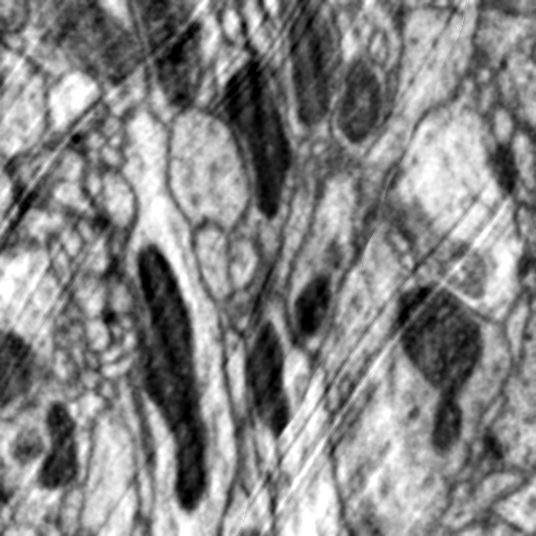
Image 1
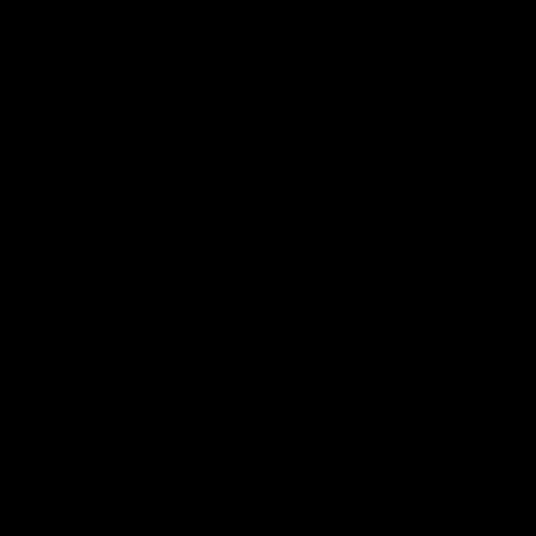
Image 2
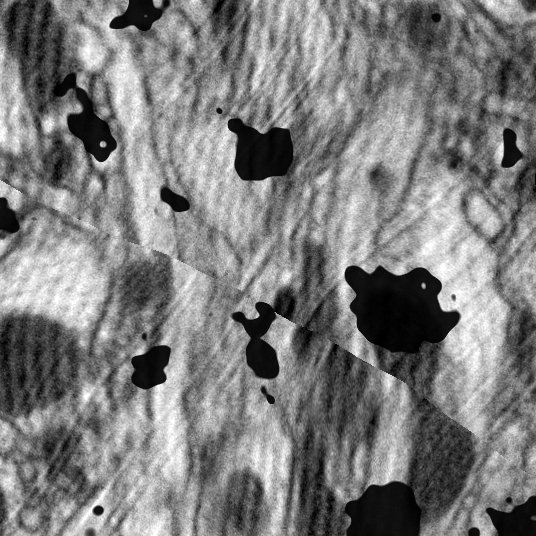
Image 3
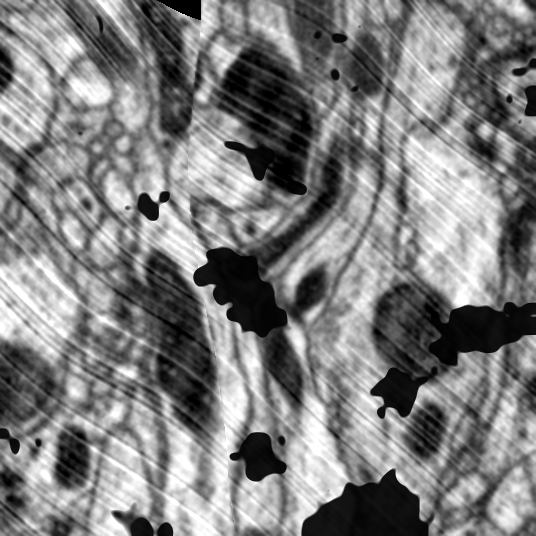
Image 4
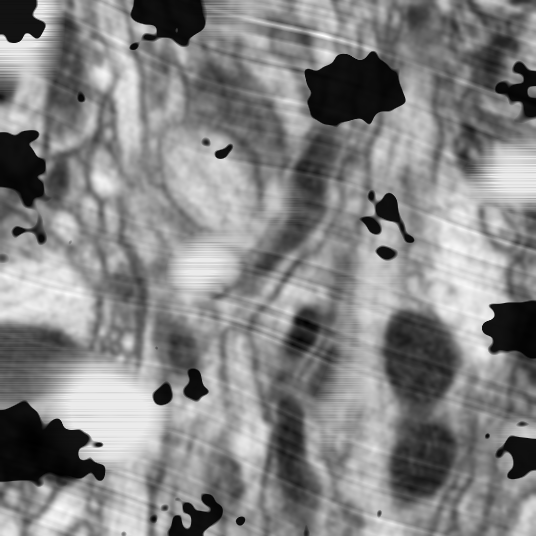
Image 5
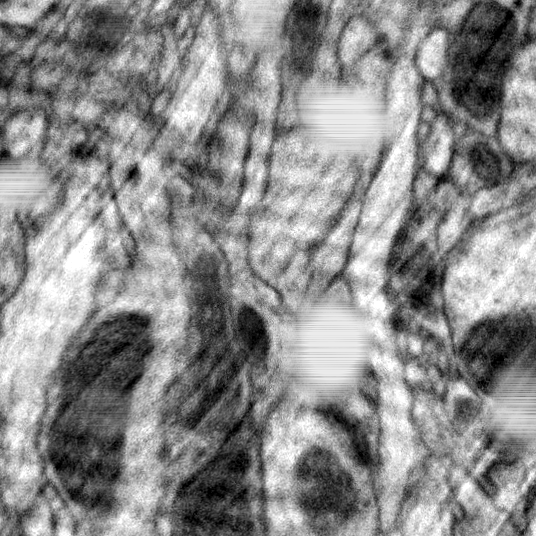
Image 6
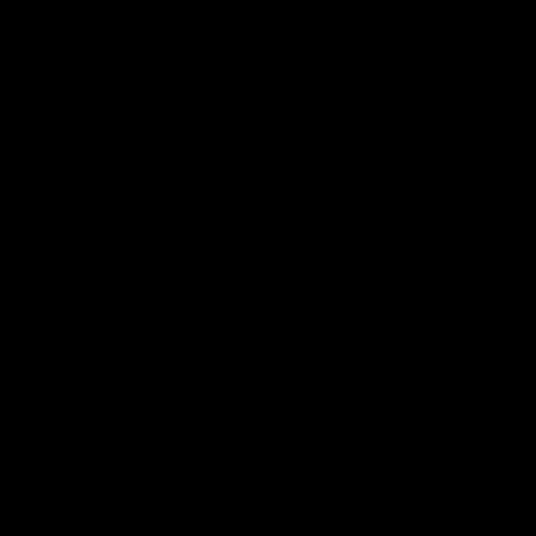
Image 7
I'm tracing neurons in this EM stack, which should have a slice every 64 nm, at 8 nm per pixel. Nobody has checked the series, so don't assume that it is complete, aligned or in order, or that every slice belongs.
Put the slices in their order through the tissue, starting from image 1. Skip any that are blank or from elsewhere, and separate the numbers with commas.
1, 4, 5, 3, 6

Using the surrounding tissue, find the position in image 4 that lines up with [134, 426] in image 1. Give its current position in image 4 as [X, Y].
[145, 424]

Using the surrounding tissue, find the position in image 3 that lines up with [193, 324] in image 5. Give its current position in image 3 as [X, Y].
[216, 333]

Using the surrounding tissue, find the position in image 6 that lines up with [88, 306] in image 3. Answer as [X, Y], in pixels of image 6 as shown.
[458, 302]

